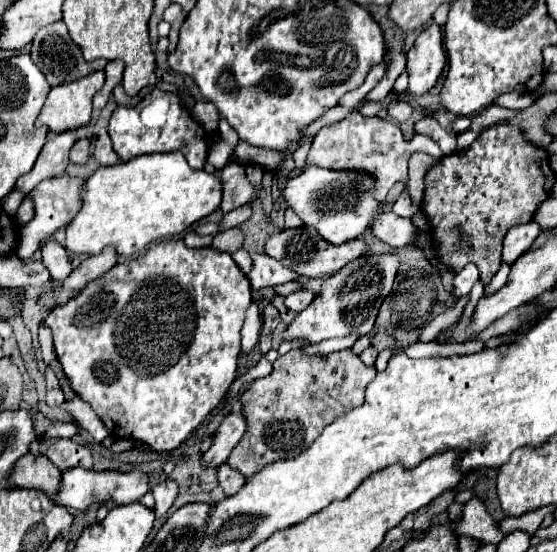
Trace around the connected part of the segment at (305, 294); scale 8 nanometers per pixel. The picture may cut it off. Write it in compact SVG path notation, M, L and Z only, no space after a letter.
M299 290L299 292L293 292L293 294L289 294L289 296L285 298L285 306L287 306L287 310L291 310L291 312L303 312L303 310L313 302L313 298L315 298L313 292L309 292L309 290Z

